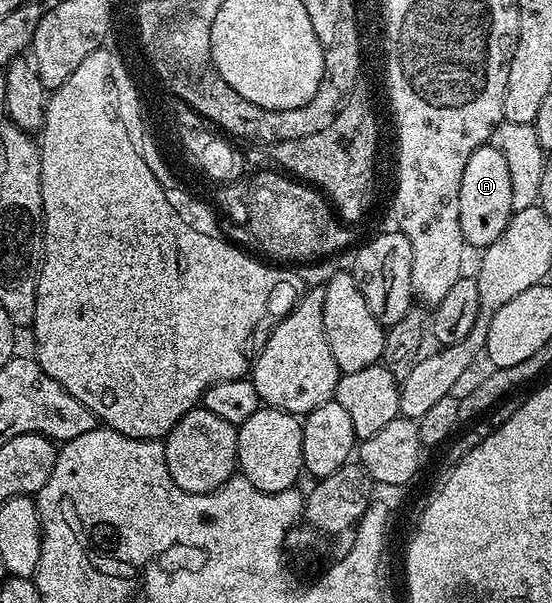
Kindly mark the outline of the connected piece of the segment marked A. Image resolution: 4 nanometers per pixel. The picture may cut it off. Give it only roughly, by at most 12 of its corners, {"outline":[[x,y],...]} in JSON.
{"outline":[[498,145],[466,160],[458,212],[469,247],[506,232],[510,168]]}

